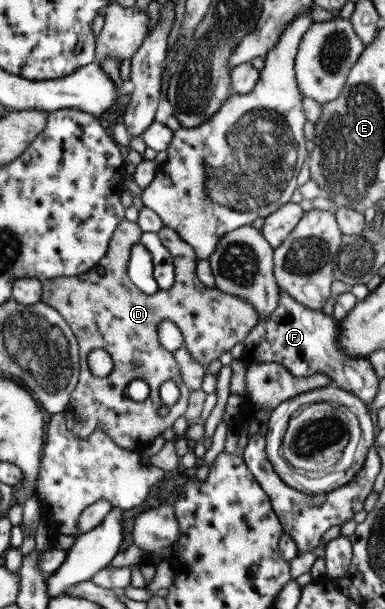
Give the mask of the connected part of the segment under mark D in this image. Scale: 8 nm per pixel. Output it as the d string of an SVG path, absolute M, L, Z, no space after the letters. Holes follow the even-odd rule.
M123 219L118 229L114 232L113 238L109 243L109 252L102 261L80 275L46 280L43 282L42 299L44 303L55 307L64 316L68 325L74 330L74 335L78 339L78 344L80 344L81 376L79 377L78 387L72 392L69 407L64 412L67 426L80 439L87 439L96 430L104 428L120 447L125 447L135 453L141 453L153 444L159 443L160 435L166 429L174 427L174 423L180 417L184 418L190 403L192 391L186 386L186 382L182 380L180 364L176 362L176 358L168 349L162 347L160 341L161 322L165 319L170 319L176 323L182 334L187 337L186 347L190 351L190 355L204 369L211 362L214 362L214 359L218 359L224 352L228 352L232 346L244 340L249 331L259 322L257 312L254 311L252 305L241 297L224 293L218 288L204 287L202 283L198 283L198 275L196 275L197 252L171 227L164 227L158 231L158 237L160 237L160 241L163 241L163 244L174 257L174 285L167 290L160 289L160 291L152 295L142 291L133 282L129 274L129 265L134 246L141 243L142 236L143 231L137 221L132 222L128 221L128 219ZM96 349L108 351L114 361L114 370L108 377L96 377L90 370L89 356ZM134 379L143 380L149 386L149 397L142 402L132 401L132 399L128 399L126 394L126 387ZM171 380L178 384L182 397L180 397L180 401L176 403L176 406L169 407L169 413L162 417L160 415L160 407L164 406L164 401L160 397L160 388L166 381Z

